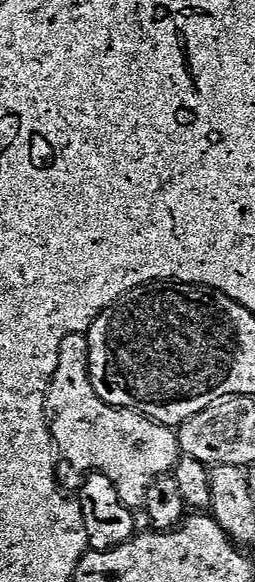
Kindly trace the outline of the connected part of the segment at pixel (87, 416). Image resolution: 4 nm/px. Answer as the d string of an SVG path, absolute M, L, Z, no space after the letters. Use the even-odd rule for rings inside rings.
M86 334L70 335L59 350L57 373L51 379L47 390L47 422L51 425L51 437L58 454L67 458L67 463L75 471L82 473L99 472L109 477L116 486L124 506L130 509L142 508L147 501L149 489L160 476L174 472L175 462L181 459L179 436L163 423L154 423L142 415L142 410L130 407L114 407L97 395L91 380L89 365L89 345Z

